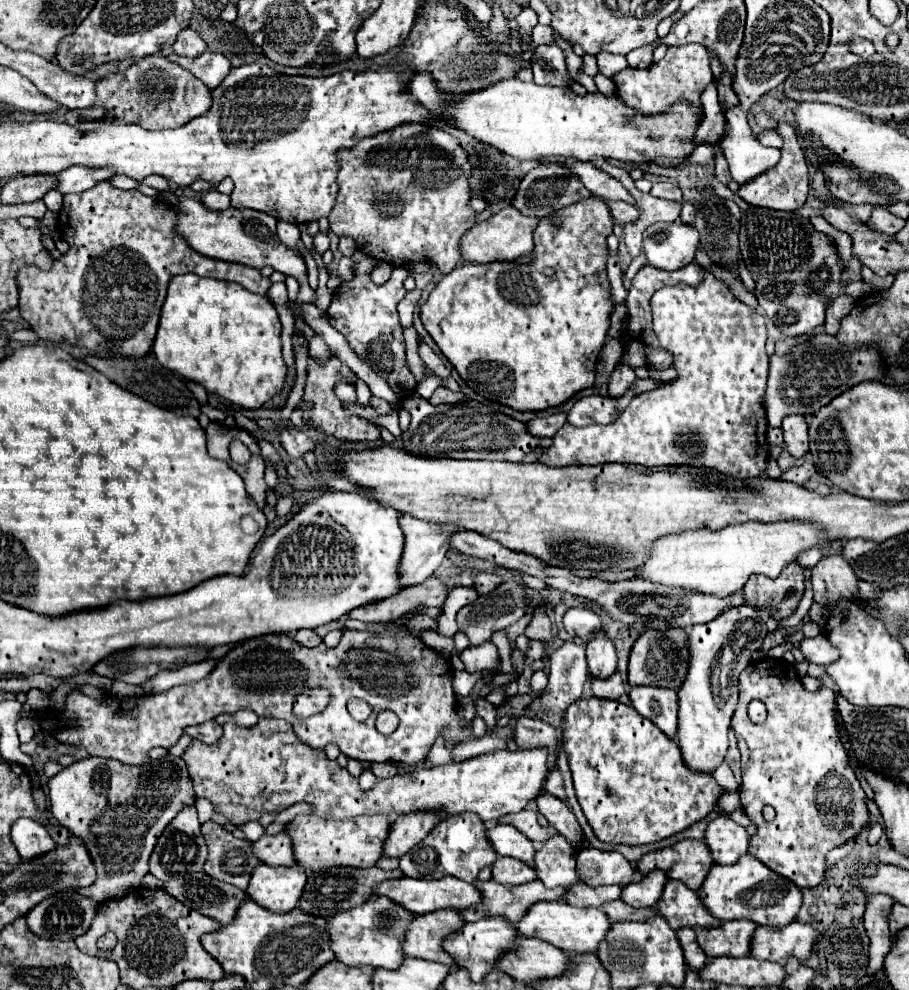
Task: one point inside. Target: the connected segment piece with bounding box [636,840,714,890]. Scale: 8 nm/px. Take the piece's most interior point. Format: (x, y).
(690, 861)

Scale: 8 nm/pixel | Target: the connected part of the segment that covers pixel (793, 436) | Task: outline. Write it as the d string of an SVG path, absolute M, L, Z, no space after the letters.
M790 414L782 420L784 444L792 456L802 456L808 452L808 424L802 414Z

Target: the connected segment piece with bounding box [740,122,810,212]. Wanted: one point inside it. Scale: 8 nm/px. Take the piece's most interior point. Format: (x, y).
(785, 186)

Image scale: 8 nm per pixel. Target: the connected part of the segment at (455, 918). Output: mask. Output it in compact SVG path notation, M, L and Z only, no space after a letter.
M436 910L420 914L408 928L404 954L424 960L434 960L456 970L456 962L448 952L444 952L442 942L446 940L448 934L460 930L464 924L466 920L458 910Z

